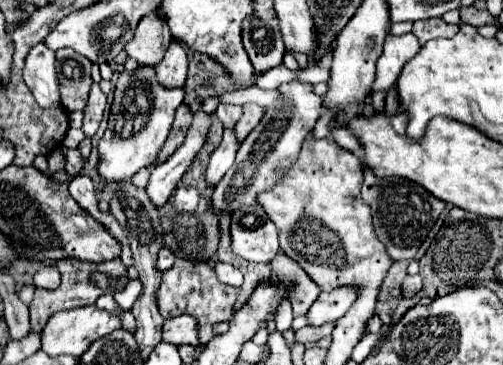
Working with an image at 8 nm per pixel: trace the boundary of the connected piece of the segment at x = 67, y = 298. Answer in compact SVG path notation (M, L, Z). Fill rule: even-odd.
M65 259L65 261L57 261L57 269L61 271L61 285L57 289L37 289L35 291L35 299L29 305L31 311L31 333L39 333L39 329L45 325L45 319L49 319L49 315L57 313L57 311L67 311L67 309L75 309L75 307L83 307L83 305L93 305L99 299L99 291L97 287L93 287L91 283L85 283L85 279L77 279L77 275L85 275L85 271L105 271L107 275L125 275L125 267L119 259L109 261L109 263L77 263L77 259Z

